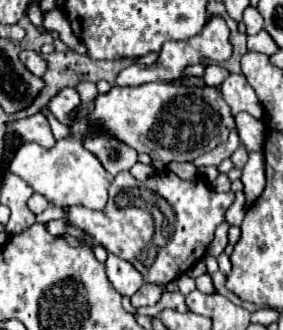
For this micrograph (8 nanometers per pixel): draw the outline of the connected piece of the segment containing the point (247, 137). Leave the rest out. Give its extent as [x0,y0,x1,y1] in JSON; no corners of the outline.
[236,112,264,152]

